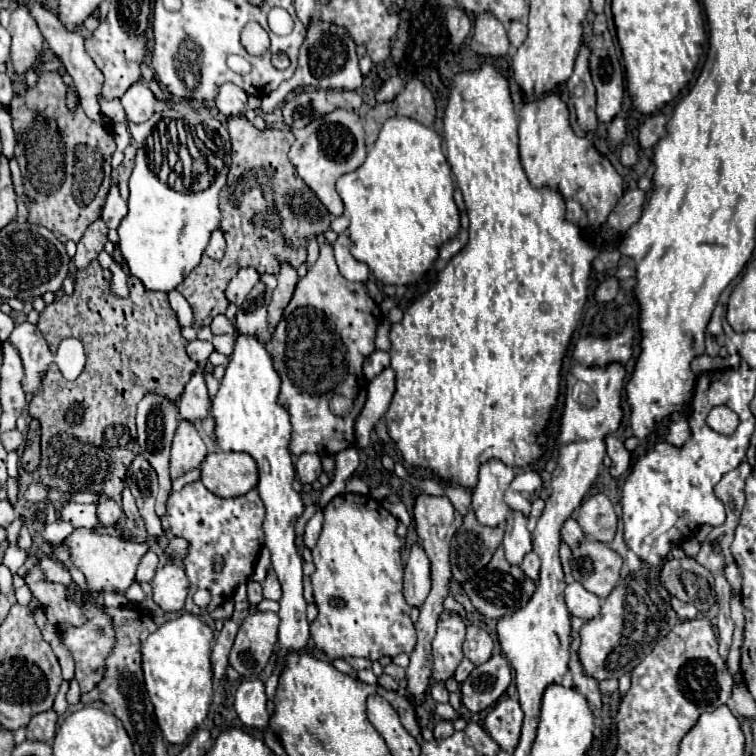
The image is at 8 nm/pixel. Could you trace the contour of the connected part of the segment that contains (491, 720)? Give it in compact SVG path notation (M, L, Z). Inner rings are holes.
M501 697L485 717L485 731L495 739L495 743L507 751L513 753L519 735L521 735L521 723L523 723L523 709L515 699Z

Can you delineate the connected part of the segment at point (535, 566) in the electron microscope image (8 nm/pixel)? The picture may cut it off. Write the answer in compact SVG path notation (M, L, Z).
M533 551L525 555L525 559L523 559L523 563L521 563L521 569L523 569L523 573L525 573L529 579L539 581L539 557L537 557Z

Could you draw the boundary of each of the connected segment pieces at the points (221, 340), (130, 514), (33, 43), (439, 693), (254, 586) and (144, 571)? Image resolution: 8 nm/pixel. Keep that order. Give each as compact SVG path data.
M215 335L211 343L215 345L215 349L217 349L219 353L231 355L231 351L233 351L233 347L235 347L235 335Z
M129 489L123 491L123 511L125 511L127 519L131 519L131 521L139 519L139 509L137 509L137 505L135 505L135 497L131 495Z
M21 5L11 13L11 23L9 23L9 33L11 33L11 63L17 75L23 75L27 69L31 69L41 51L43 51L43 35L29 15L27 7Z
M431 683L429 695L431 695L433 701L437 701L437 703L447 703L447 701L449 701L449 693L447 693L447 689L445 689L443 683Z
M249 581L249 583L247 583L247 599L249 599L251 609L255 609L255 607L257 607L257 605L263 601L261 583L255 583L255 581Z
M149 551L143 557L143 561L141 561L139 569L137 569L137 581L139 583L149 583L153 579L153 575L155 575L155 567L157 567L157 555L153 551Z

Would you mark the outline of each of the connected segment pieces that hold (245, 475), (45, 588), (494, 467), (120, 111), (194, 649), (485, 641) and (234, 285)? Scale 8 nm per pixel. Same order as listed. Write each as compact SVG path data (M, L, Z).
M209 453L199 479L213 495L239 497L257 485L257 465L247 453Z
M39 563L33 565L33 569L27 571L25 583L31 589L33 597L39 599L39 603L45 607L45 615L55 629L63 629L65 625L83 625L85 617L77 603L67 599L67 589L57 583L45 581L45 577L39 571Z
M491 459L481 465L479 485L471 499L471 509L475 511L479 523L487 527L499 527L507 519L509 507L503 501L503 495L511 485L513 477L515 471L497 459Z
M101 95L98 96L99 104L105 115L110 115L116 123L125 123L126 115L119 99L113 101L105 101Z
M183 613L177 619L163 623L155 633L147 637L141 647L143 675L149 701L155 707L155 717L163 737L171 745L183 745L187 737L197 729L207 713L213 699L213 673L211 673L211 629L191 613Z
M475 625L467 627L467 637L465 637L465 643L463 643L463 653L475 665L481 665L481 663L485 663L491 657L493 645L495 643L493 643L491 635L483 627L475 627Z
M243 267L239 269L239 273L229 281L225 295L229 299L229 303L241 305L247 297L247 293L253 289L253 285L259 281L259 273L253 267Z

